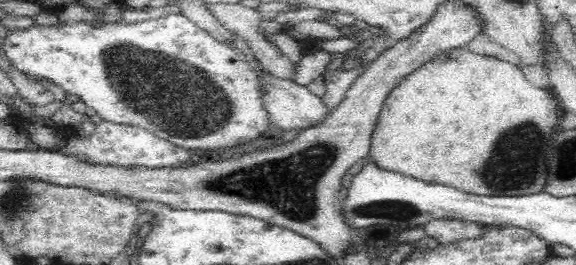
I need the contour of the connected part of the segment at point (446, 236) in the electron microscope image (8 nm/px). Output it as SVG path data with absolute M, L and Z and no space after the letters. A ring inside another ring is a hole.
M443 216L443 218L433 218L422 225L427 236L436 238L439 243L447 244L453 242L455 238L471 238L479 234L479 224L464 218L453 218Z

